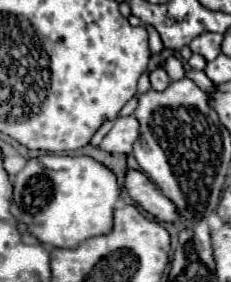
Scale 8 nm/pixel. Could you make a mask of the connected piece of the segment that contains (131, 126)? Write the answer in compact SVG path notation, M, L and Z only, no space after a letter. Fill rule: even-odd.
M119 116L113 122L113 128L101 140L99 148L115 154L129 154L133 150L133 142L139 136L139 124L135 116Z

